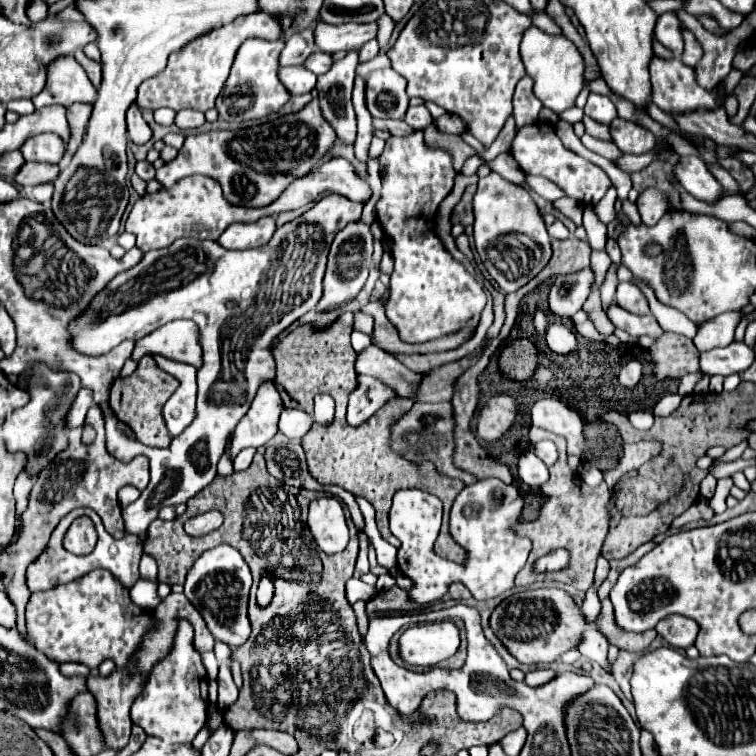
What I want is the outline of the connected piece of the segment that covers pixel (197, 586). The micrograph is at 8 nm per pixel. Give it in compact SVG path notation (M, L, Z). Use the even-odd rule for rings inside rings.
M217 545L205 551L187 573L185 597L199 609L211 635L231 647L237 647L249 637L247 599L251 589L251 571L243 555L231 545Z

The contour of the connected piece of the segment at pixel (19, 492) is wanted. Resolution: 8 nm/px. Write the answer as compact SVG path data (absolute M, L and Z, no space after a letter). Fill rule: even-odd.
M23 470L17 477L13 493L16 500L16 520L15 520L15 527L17 533L19 533L19 529L21 526L21 519L20 516L25 511L28 505L28 498L30 490L33 487L33 480L29 473Z

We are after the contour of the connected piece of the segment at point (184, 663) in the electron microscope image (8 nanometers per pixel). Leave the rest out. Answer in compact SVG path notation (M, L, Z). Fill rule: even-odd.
M179 625L171 651L153 665L143 691L131 705L131 721L151 737L167 743L191 743L207 723L207 673L201 655L193 647L193 631L189 625Z

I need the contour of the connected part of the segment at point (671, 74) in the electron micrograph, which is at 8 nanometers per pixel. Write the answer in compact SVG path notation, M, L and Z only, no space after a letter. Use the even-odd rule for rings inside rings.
M653 57L651 61L651 85L653 85L653 103L663 109L669 115L683 115L683 113L691 113L691 111L699 111L699 109L715 109L717 107L717 97L719 93L725 91L725 81L719 83L719 87L707 91L703 89L697 81L695 81L695 71L691 67L687 67L685 63L681 63L679 57L665 61L659 57Z

